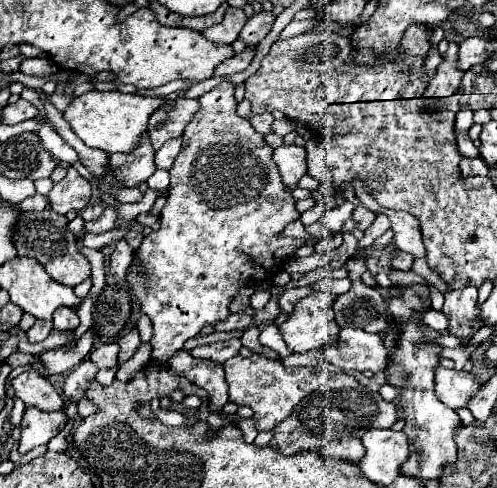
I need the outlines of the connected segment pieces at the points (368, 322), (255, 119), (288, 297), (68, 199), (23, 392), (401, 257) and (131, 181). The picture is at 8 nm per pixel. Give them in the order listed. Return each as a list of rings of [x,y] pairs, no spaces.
[[[378,214],[376,220],[364,230],[364,236],[358,240],[358,248],[356,252],[348,258],[348,262],[344,264],[344,268],[348,270],[348,278],[352,280],[352,288],[338,296],[336,302],[334,302],[334,314],[336,314],[336,322],[340,328],[346,328],[346,326],[352,326],[352,328],[362,328],[366,332],[374,332],[374,334],[380,334],[380,332],[386,332],[388,326],[390,326],[390,312],[386,308],[386,300],[384,296],[376,290],[376,288],[370,288],[362,282],[362,274],[366,272],[366,248],[370,248],[374,244],[374,240],[378,236],[382,236],[386,230],[390,228],[390,220],[386,214]]]
[[[254,114],[250,122],[252,122],[252,126],[254,126],[256,132],[260,132],[260,134],[272,134],[272,122],[274,122],[272,114]]]
[[[310,286],[288,288],[288,290],[284,290],[284,292],[278,296],[278,304],[280,304],[280,308],[282,308],[286,314],[292,314],[292,310],[294,310],[294,304],[296,304],[300,298],[308,296],[310,292],[312,292],[312,288],[310,288]]]
[[[72,166],[68,168],[68,174],[64,180],[54,184],[54,188],[48,192],[50,208],[58,214],[68,214],[70,210],[84,210],[90,202],[92,186],[88,180],[84,180]]]
[[[24,370],[12,380],[12,386],[14,386],[16,396],[26,406],[36,406],[44,412],[60,412],[64,408],[62,396],[36,370]]]
[[[396,250],[396,256],[392,258],[392,268],[396,270],[410,270],[412,268],[412,262],[414,262],[414,256],[412,254],[406,254],[406,252],[400,252]]]
[[[142,136],[140,148],[136,148],[130,154],[114,154],[110,156],[110,166],[114,170],[114,178],[126,186],[126,188],[136,188],[142,182],[146,182],[154,170],[154,148],[150,144],[148,136]]]

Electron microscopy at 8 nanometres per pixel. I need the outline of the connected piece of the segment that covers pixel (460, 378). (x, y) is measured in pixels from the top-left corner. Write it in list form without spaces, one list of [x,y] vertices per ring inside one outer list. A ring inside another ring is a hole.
[[[438,368],[434,370],[434,384],[436,384],[436,396],[442,400],[448,408],[456,410],[466,406],[466,402],[478,392],[480,384],[470,372],[464,370],[446,370]]]

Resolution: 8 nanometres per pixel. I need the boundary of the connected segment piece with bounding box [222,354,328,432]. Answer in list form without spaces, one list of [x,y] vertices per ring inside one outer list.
[[[252,354],[248,358],[234,356],[226,360],[226,384],[228,384],[228,400],[238,406],[250,406],[254,410],[254,420],[258,432],[272,430],[278,422],[282,422],[294,406],[308,396],[310,392],[318,390],[328,382],[326,372],[318,372],[314,368],[284,368],[278,360],[268,360],[264,356]]]

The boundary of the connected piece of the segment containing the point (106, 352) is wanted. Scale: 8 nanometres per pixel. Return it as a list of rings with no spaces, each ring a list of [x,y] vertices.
[[[100,344],[92,350],[90,360],[98,368],[114,368],[118,364],[118,344]]]

